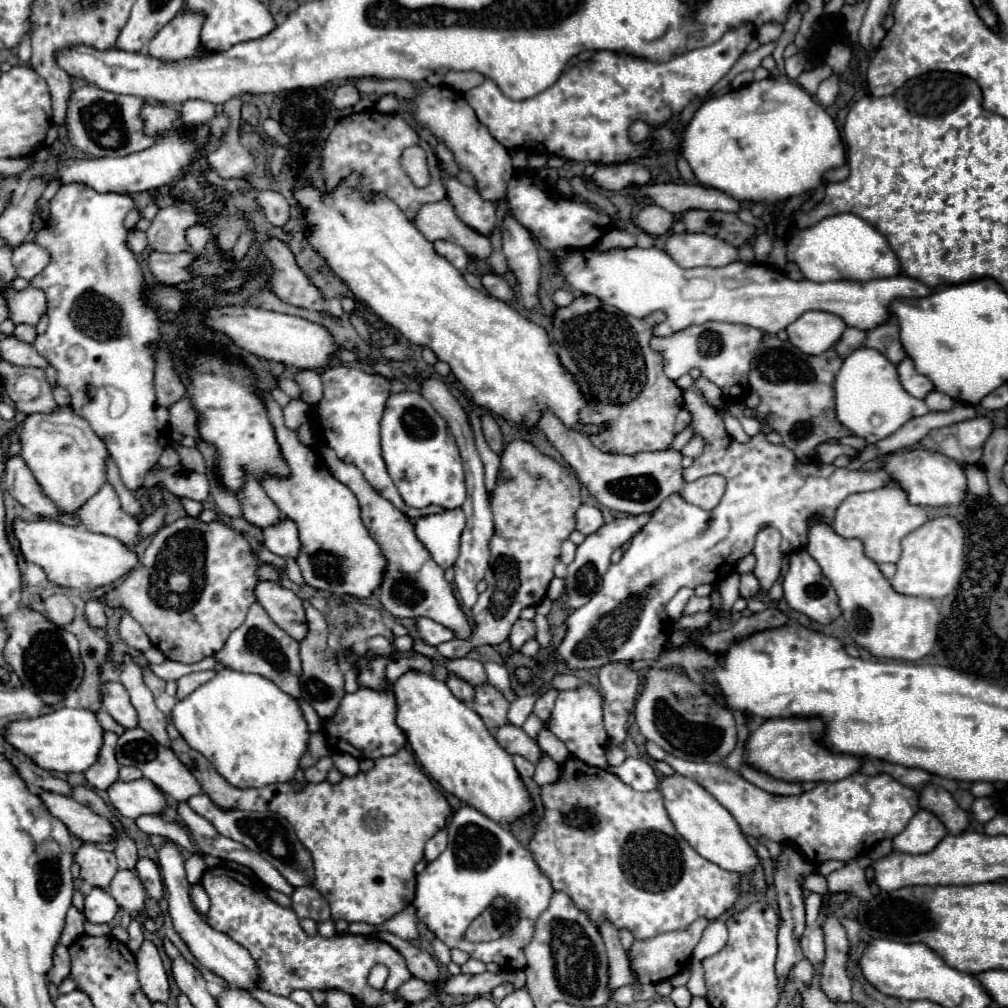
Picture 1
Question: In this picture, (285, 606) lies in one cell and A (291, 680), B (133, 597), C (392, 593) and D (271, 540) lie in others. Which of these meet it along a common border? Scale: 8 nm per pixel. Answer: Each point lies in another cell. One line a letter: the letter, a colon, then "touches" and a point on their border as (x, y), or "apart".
A: touches (276, 623)
B: touches (254, 591)
C: apart
D: apart

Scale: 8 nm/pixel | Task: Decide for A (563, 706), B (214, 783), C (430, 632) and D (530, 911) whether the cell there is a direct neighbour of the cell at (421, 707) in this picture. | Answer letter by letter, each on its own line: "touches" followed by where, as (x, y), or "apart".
A: apart
B: touches (423, 767)
C: apart
D: touches (486, 815)

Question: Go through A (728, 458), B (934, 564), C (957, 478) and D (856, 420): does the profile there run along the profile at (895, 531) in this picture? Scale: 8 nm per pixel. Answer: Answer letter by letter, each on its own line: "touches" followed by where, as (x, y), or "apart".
A: touches (860, 492)
B: touches (905, 536)
C: touches (908, 499)
D: apart

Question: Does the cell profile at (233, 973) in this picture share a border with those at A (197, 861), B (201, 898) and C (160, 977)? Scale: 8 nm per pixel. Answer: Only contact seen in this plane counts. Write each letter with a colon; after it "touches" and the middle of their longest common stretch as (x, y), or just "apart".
A: touches (185, 872)
B: touches (193, 904)
C: apart

